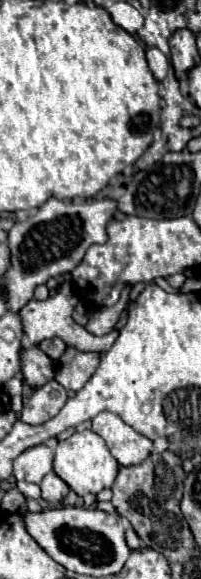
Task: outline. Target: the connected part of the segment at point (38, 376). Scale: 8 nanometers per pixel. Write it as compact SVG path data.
M39 347L23 349L23 379L31 387L41 387L49 379L53 379L53 361L39 351Z

